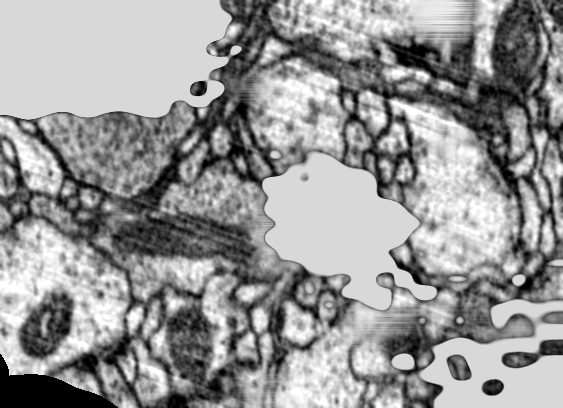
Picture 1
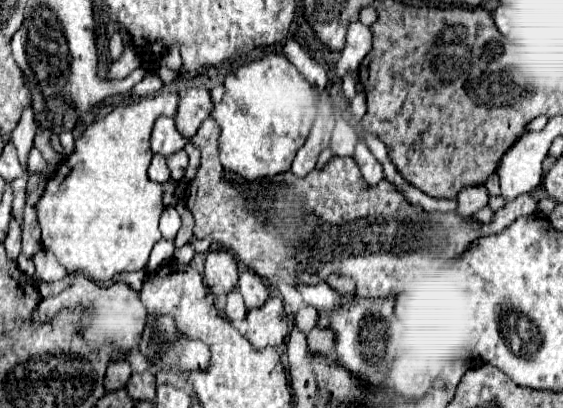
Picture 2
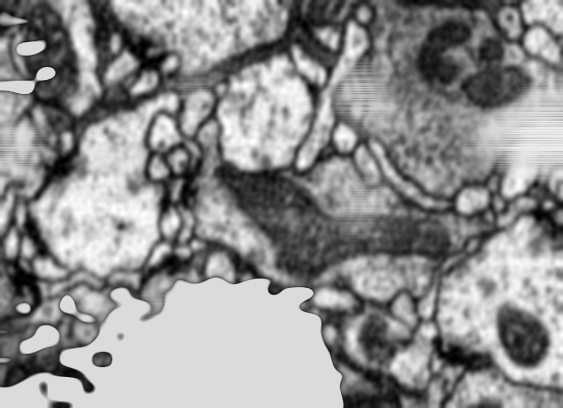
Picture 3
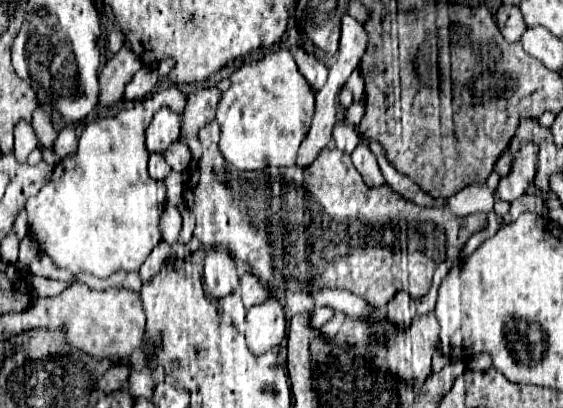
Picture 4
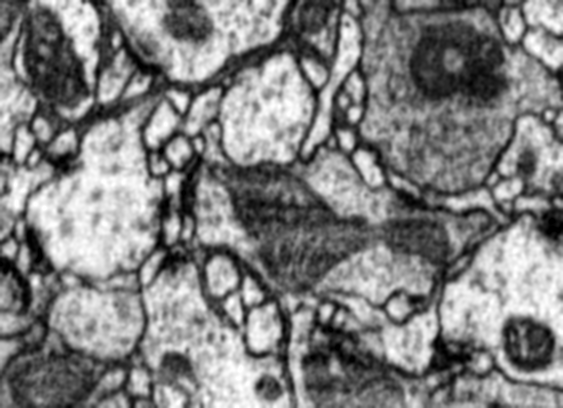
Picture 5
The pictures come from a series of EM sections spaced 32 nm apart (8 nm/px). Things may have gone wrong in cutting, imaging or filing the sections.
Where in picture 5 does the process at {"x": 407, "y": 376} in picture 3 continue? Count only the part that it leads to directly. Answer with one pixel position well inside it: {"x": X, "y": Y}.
{"x": 411, "y": 346}

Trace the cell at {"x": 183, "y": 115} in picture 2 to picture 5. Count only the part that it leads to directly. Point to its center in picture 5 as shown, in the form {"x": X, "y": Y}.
{"x": 203, "y": 111}

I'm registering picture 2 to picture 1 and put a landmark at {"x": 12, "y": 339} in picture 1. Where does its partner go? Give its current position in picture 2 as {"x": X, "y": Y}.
{"x": 550, "y": 339}

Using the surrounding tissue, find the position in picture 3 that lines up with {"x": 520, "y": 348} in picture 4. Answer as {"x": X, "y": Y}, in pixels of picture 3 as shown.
{"x": 520, "y": 348}

